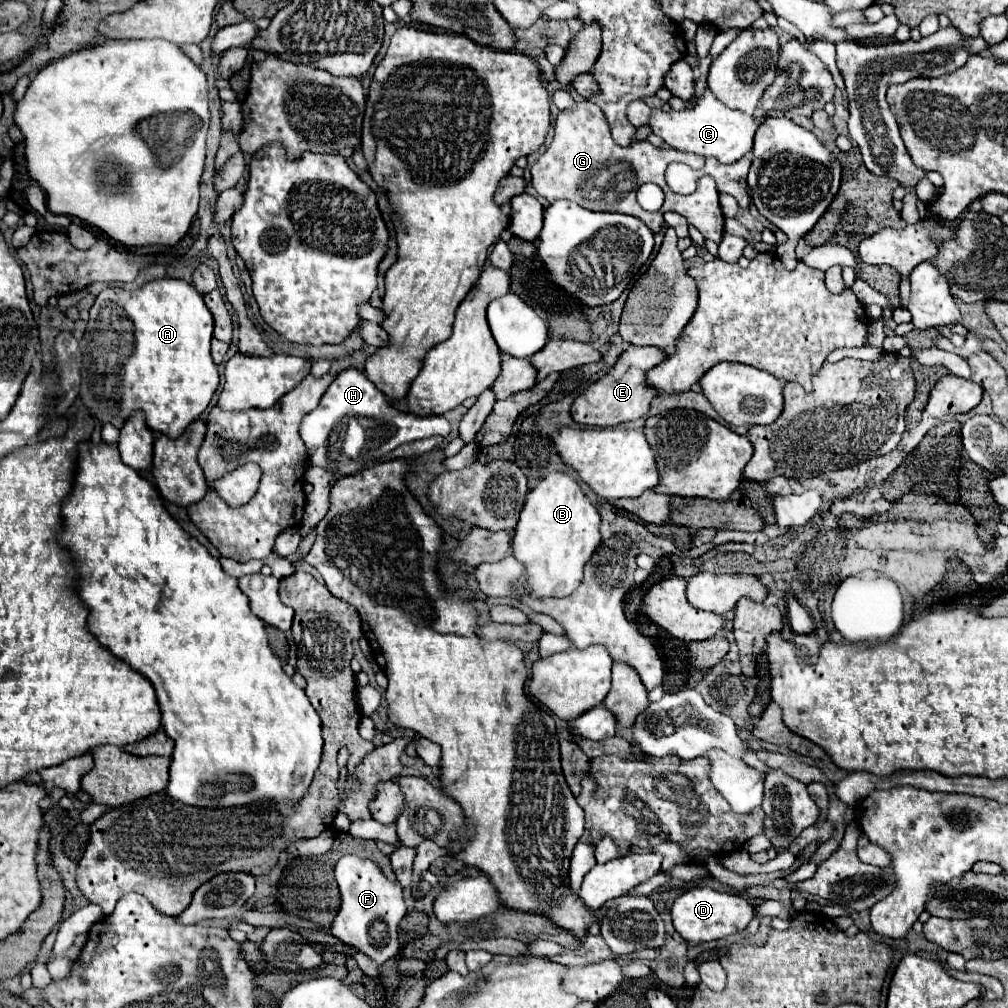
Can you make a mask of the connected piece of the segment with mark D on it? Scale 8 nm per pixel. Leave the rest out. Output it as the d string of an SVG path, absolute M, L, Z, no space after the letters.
M693 887L685 891L683 895L679 895L671 905L671 917L673 917L675 931L687 943L705 943L705 941L721 939L737 931L743 931L753 919L753 915L755 915L753 905L745 897L715 891L713 887Z

